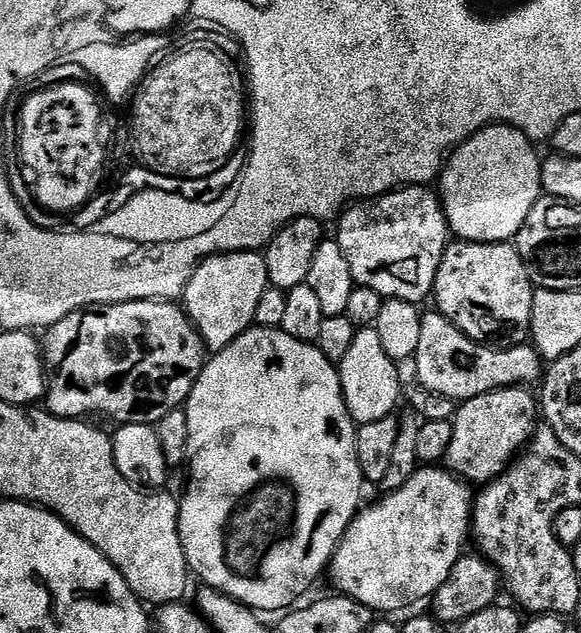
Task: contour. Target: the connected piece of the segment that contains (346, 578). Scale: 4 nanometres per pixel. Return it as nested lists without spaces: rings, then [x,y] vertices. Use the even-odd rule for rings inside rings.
[[[419,468],[414,471],[414,475],[404,483],[400,488],[383,493],[382,499],[379,502],[374,502],[371,506],[363,505],[350,521],[350,526],[346,530],[346,535],[343,536],[341,542],[338,543],[338,548],[334,552],[334,557],[330,559],[328,567],[328,578],[334,581],[334,586],[339,595],[347,598],[354,598],[360,604],[364,604],[368,609],[381,612],[383,615],[390,616],[393,610],[402,610],[405,606],[410,606],[413,602],[422,602],[433,599],[436,591],[444,584],[444,580],[448,580],[448,576],[452,572],[452,568],[457,564],[458,559],[463,557],[464,549],[462,545],[466,542],[466,534],[472,530],[472,490],[463,479],[455,476],[449,469],[446,468]]]

